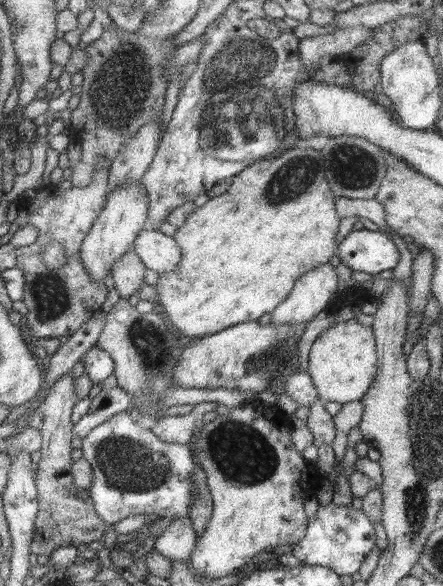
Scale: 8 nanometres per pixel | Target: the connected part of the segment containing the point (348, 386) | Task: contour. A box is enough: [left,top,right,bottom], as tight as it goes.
[307,319,376,402]

